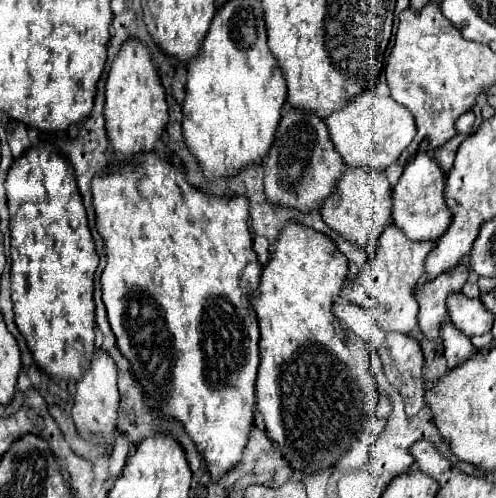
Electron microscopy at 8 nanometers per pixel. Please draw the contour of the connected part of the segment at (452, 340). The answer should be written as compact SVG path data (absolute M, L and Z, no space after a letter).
M449 318L441 326L441 340L443 340L443 356L447 358L449 370L463 364L473 354L471 340L463 332L459 332Z

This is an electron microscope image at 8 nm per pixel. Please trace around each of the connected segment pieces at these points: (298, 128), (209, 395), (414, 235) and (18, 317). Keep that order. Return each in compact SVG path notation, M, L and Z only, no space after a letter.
M285 106L273 148L265 162L265 196L271 204L297 208L301 212L319 210L333 194L343 174L343 160L335 152L325 122L315 114L303 114Z
M155 152L145 154L143 164L121 164L113 174L103 174L93 180L93 206L97 214L97 230L107 248L107 266L101 274L101 292L103 304L107 308L107 320L115 334L119 352L129 360L135 380L145 392L145 400L155 402L153 410L159 416L175 420L183 426L185 434L195 442L197 452L201 452L205 468L209 470L213 482L233 470L243 456L243 450L249 440L249 432L255 422L255 376L259 368L259 324L251 306L251 294L257 290L261 280L263 266L253 252L253 240L249 232L249 204L245 200L229 200L219 196L209 196L195 190L187 182L187 172L183 166L173 166L169 160L161 160Z
M423 140L417 156L405 166L403 176L393 188L393 222L409 236L409 240L437 240L453 222L451 210L445 206L445 172L429 152L429 140Z
M35 146L13 162L5 188L11 214L11 300L15 324L25 336L35 364L51 380L77 382L89 370L95 352L93 278L99 258L87 226L85 206L73 180L73 168L51 146Z

